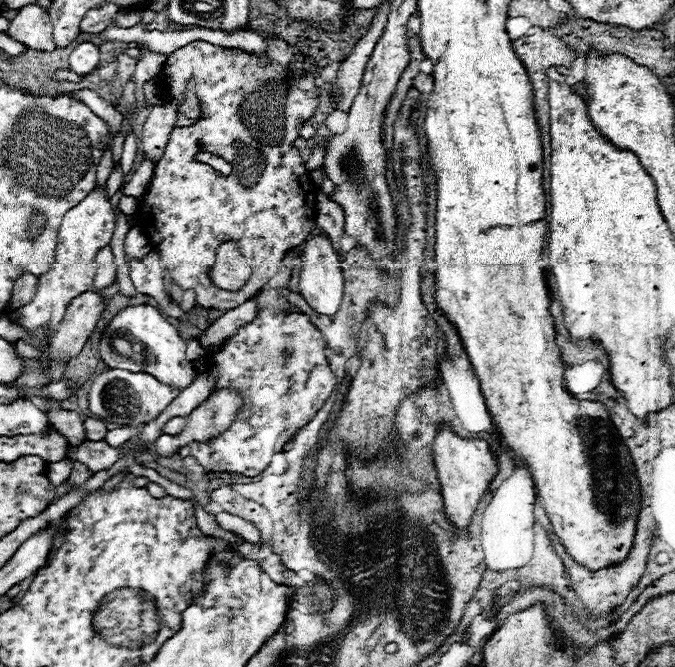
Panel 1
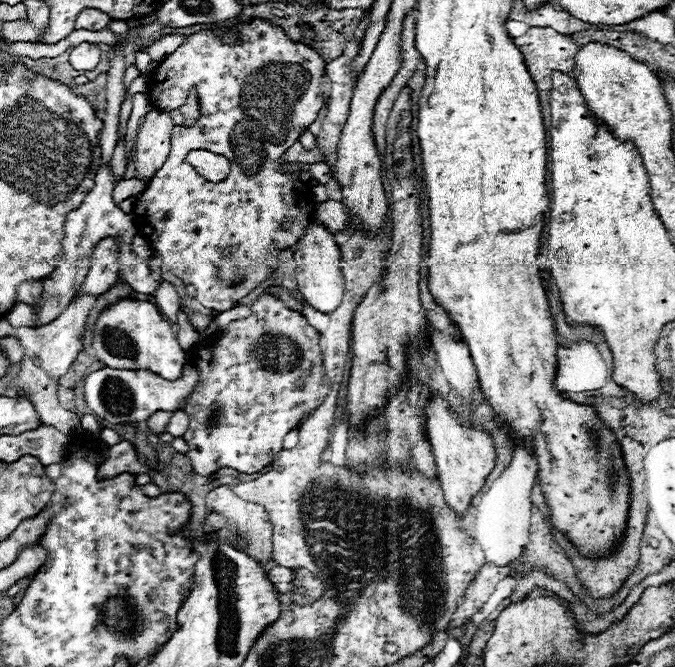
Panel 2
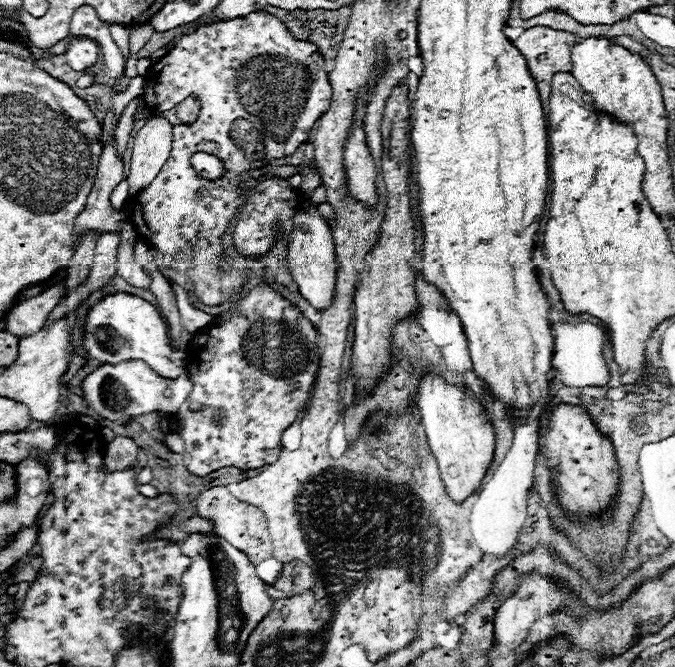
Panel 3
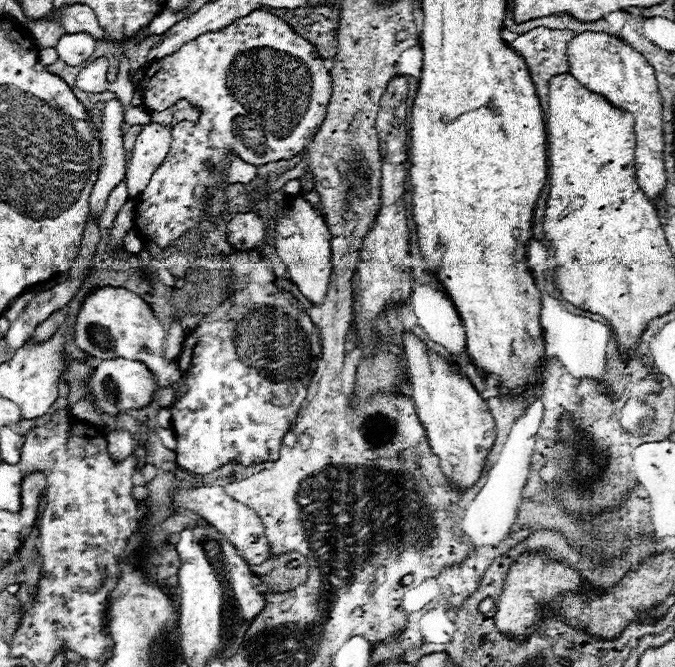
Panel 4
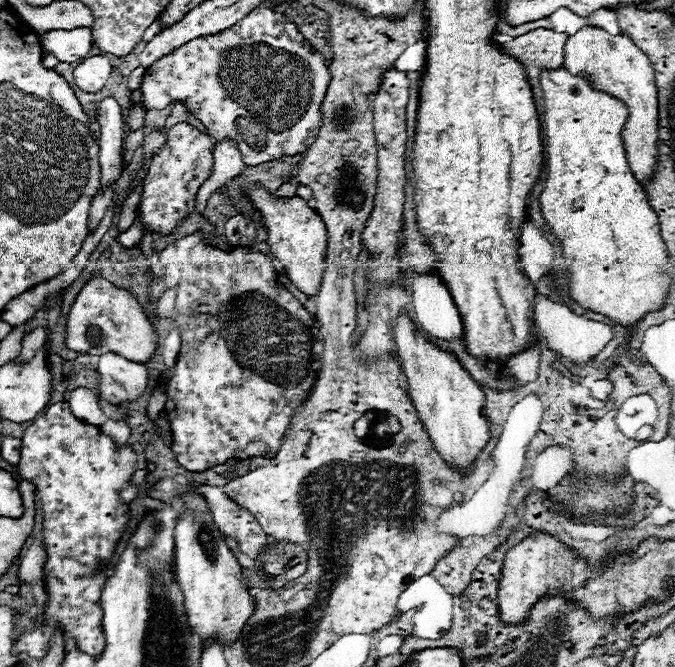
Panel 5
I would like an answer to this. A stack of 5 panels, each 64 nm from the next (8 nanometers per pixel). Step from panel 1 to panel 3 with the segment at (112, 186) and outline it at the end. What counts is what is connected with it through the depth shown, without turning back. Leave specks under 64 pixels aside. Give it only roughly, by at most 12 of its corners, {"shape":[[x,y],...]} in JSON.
{"shape":[[137,98],[130,101],[115,130],[117,151],[123,156],[133,127]]}

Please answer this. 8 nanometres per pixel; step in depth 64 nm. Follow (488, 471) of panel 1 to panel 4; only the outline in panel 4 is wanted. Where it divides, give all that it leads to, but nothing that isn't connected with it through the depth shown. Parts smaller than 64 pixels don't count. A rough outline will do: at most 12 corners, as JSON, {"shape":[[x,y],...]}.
{"shape":[[410,332],[412,402],[444,476],[474,486],[496,438],[484,398]]}

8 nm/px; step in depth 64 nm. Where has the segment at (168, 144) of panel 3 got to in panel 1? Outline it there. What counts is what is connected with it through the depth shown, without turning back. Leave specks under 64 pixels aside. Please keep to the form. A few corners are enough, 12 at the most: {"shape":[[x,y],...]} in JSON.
{"shape":[[176,102],[152,106],[143,155],[160,160],[178,116]]}

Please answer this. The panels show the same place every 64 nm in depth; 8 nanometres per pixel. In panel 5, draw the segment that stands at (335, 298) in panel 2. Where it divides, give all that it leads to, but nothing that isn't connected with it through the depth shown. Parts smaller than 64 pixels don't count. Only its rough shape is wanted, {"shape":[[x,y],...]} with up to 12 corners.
{"shape":[[246,194],[272,256],[306,296],[326,272],[328,232],[298,196]]}

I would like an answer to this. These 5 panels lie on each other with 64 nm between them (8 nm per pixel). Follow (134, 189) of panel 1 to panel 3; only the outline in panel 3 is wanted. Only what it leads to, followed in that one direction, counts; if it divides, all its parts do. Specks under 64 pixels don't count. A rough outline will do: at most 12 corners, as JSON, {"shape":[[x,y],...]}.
{"shape":[[118,184],[110,204],[122,210],[130,198],[130,184]]}

